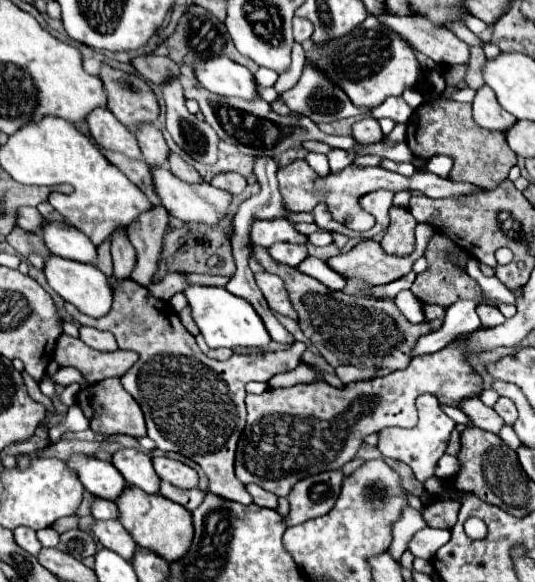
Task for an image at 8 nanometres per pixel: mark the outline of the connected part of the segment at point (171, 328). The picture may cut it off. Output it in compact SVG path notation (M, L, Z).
M110 278L108 284L114 288L114 302L106 316L90 318L68 302L66 310L82 326L112 332L118 348L140 354L140 360L120 378L120 382L140 404L146 418L148 438L156 442L158 450L178 452L200 464L210 480L206 494L216 494L240 504L252 504L252 498L244 492L244 484L236 474L232 474L236 442L246 424L244 386L252 380L268 382L274 374L294 370L306 344L294 342L292 348L276 352L234 354L226 362L212 360L198 348L196 338L182 326L178 314L168 306L168 302L150 296L150 292L134 280L114 282Z

